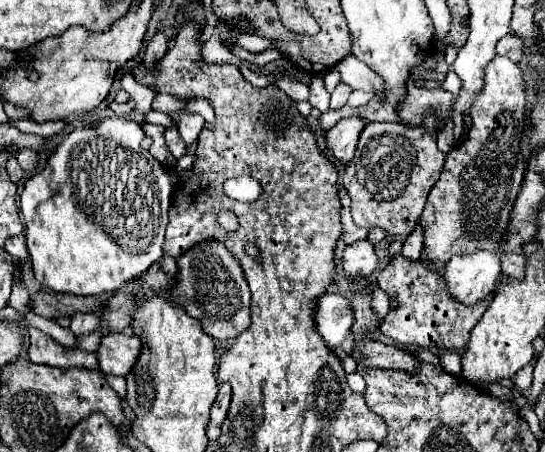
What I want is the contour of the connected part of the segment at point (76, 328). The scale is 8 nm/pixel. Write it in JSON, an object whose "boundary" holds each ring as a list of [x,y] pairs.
{"boundary":[[[82,312],[82,314],[76,314],[72,316],[72,324],[70,324],[70,330],[80,336],[80,334],[88,334],[88,332],[94,332],[98,328],[98,316],[94,312]]]}

